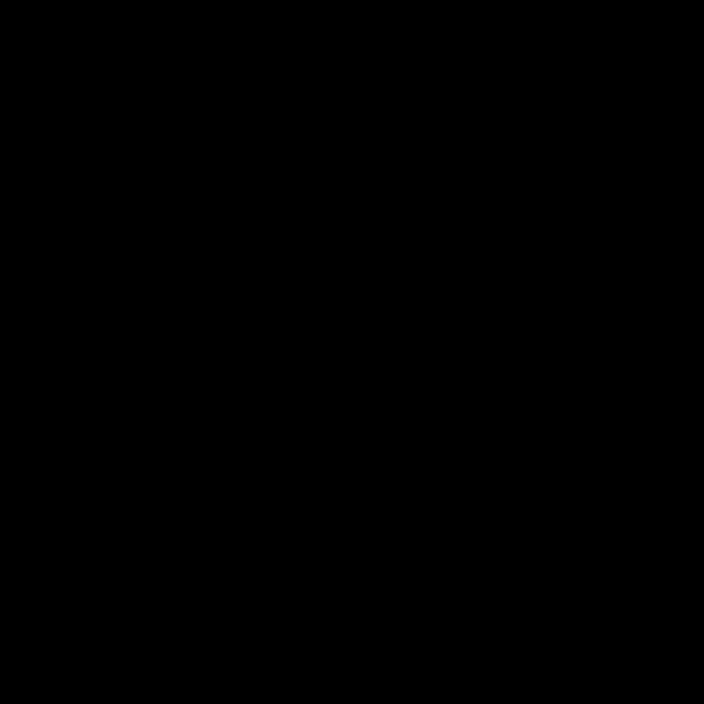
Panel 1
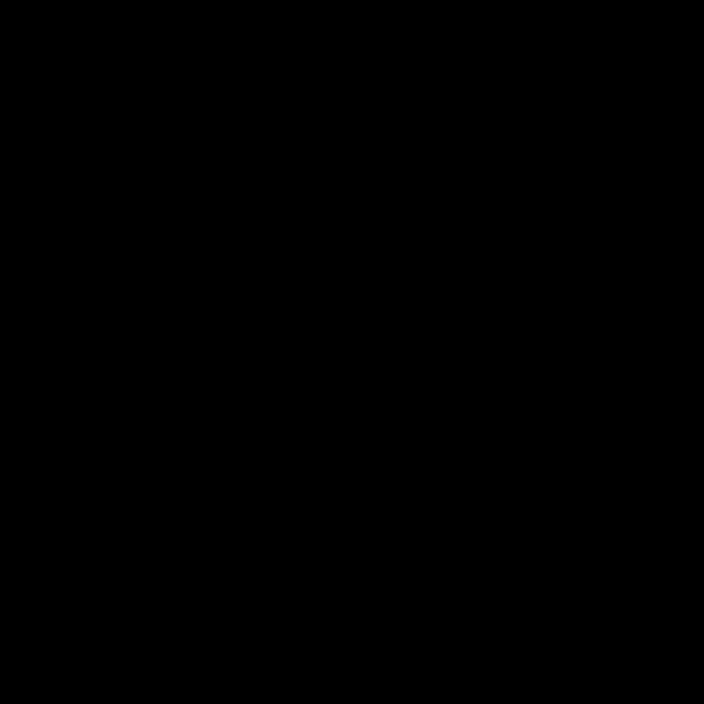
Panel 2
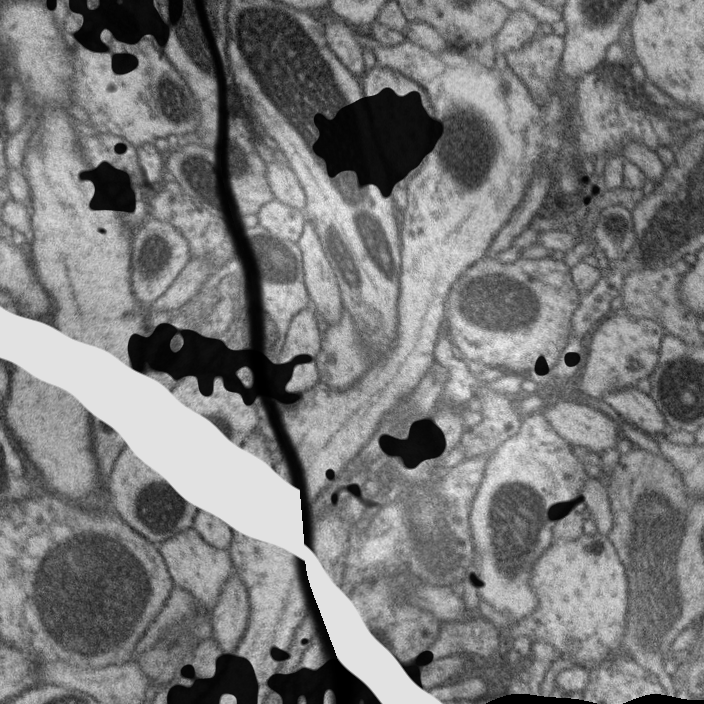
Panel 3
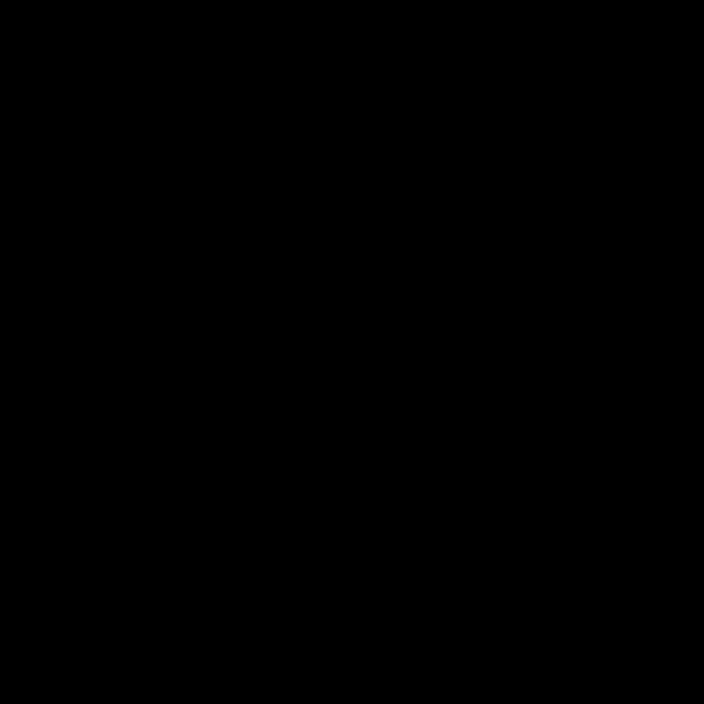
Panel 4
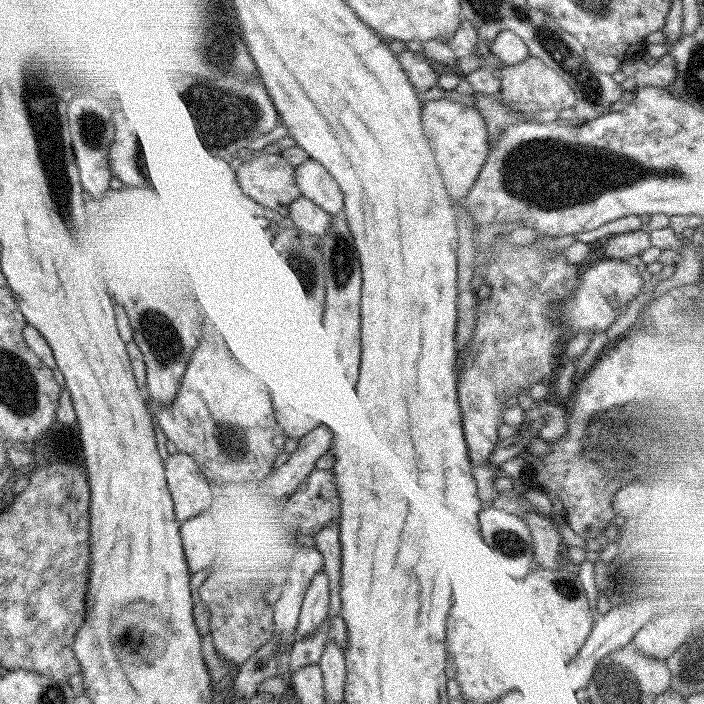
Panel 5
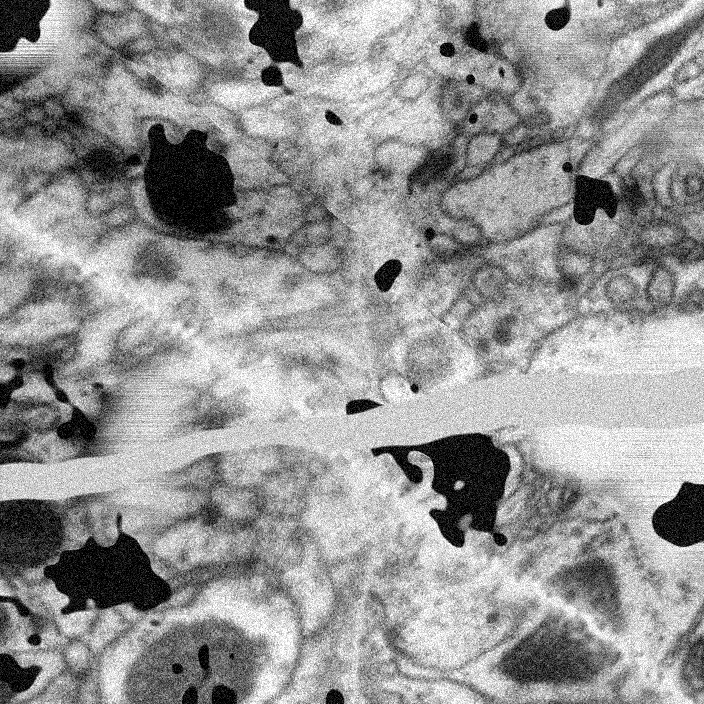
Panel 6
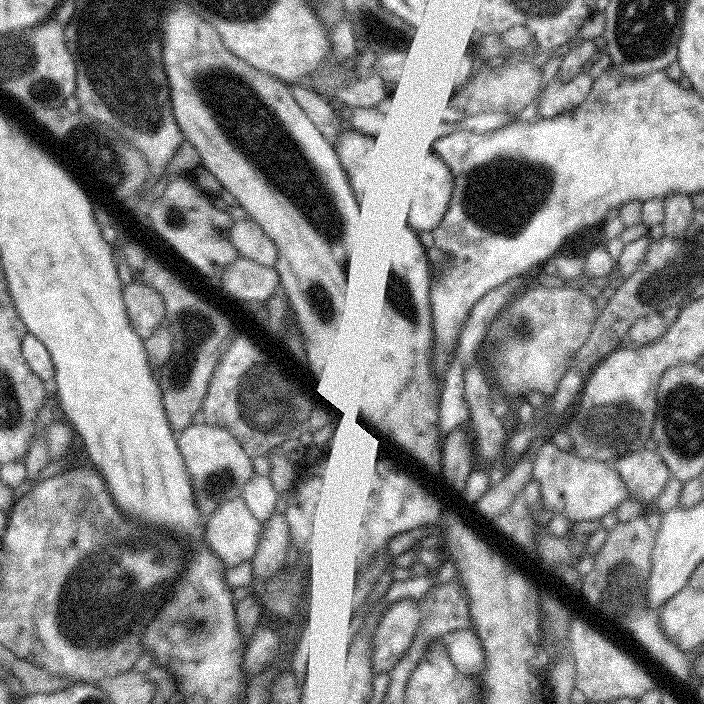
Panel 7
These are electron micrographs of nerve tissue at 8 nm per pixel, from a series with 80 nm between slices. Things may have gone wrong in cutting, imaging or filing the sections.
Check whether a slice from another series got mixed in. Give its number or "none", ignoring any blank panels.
6

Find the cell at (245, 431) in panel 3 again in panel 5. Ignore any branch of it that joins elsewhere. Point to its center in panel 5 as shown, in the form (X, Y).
(190, 487)

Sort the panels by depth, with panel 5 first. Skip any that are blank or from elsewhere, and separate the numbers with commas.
5, 7, 3

